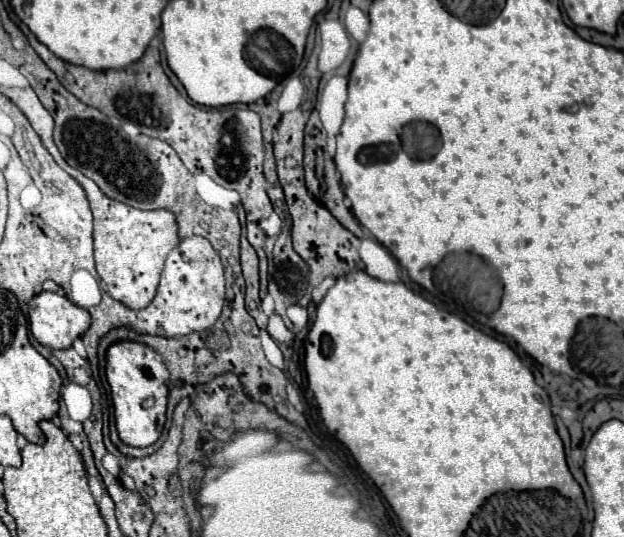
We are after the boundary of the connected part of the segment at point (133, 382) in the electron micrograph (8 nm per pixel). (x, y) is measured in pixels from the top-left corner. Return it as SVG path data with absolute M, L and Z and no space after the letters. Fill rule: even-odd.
M119 340L111 344L107 350L105 374L111 386L111 398L113 398L119 438L129 446L141 446L141 448L151 446L161 436L161 430L165 424L169 370L163 362L163 356L145 344L131 342L131 340ZM147 398L155 398L153 408L145 408L143 402Z

